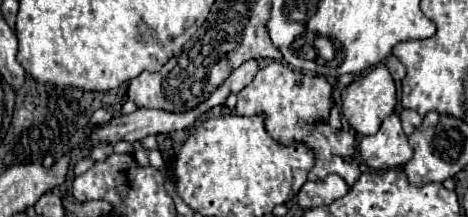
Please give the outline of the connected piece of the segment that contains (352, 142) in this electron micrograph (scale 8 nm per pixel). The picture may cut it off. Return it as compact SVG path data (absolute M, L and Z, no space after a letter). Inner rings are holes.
M272 61L258 69L252 83L238 93L236 113L242 117L262 115L268 135L280 145L302 143L312 149L316 163L308 173L308 181L324 181L330 173L336 173L344 177L348 185L354 185L360 177L360 163L356 159L358 139L352 131L332 129L328 121L332 105L332 85L324 77L298 73L282 61Z

